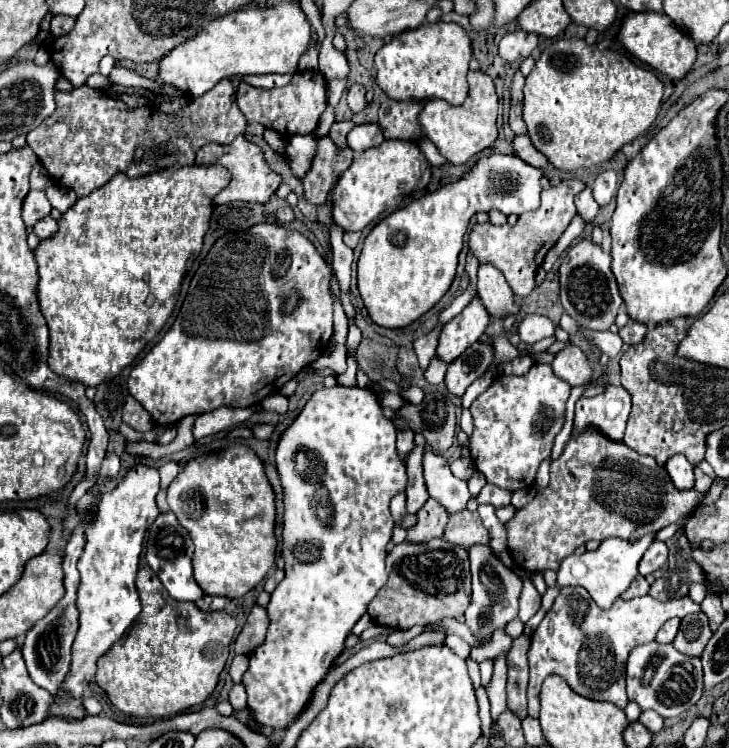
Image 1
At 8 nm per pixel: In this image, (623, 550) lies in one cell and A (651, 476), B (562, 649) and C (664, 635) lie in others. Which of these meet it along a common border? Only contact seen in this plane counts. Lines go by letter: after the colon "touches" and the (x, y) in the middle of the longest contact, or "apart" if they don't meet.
A: touches (627, 539)
B: touches (585, 590)
C: apart

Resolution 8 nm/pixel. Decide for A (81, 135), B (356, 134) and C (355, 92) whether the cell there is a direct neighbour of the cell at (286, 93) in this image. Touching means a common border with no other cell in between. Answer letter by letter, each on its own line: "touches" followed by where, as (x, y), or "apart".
A: touches (238, 105)
B: apart
C: apart

